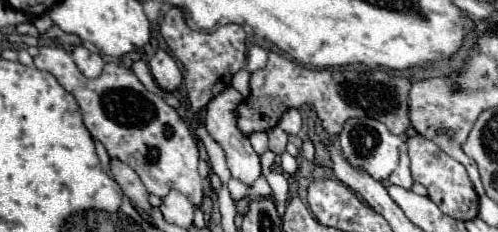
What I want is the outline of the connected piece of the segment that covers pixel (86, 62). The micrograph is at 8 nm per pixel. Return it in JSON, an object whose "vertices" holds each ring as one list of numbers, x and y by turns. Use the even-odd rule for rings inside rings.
{"vertices":[[75,45,73,49,73,59,75,59,75,65,79,67,79,71,85,75,85,77,99,77,103,67,105,67,105,61,101,55,95,55,91,53,89,49,85,49,83,45]]}

